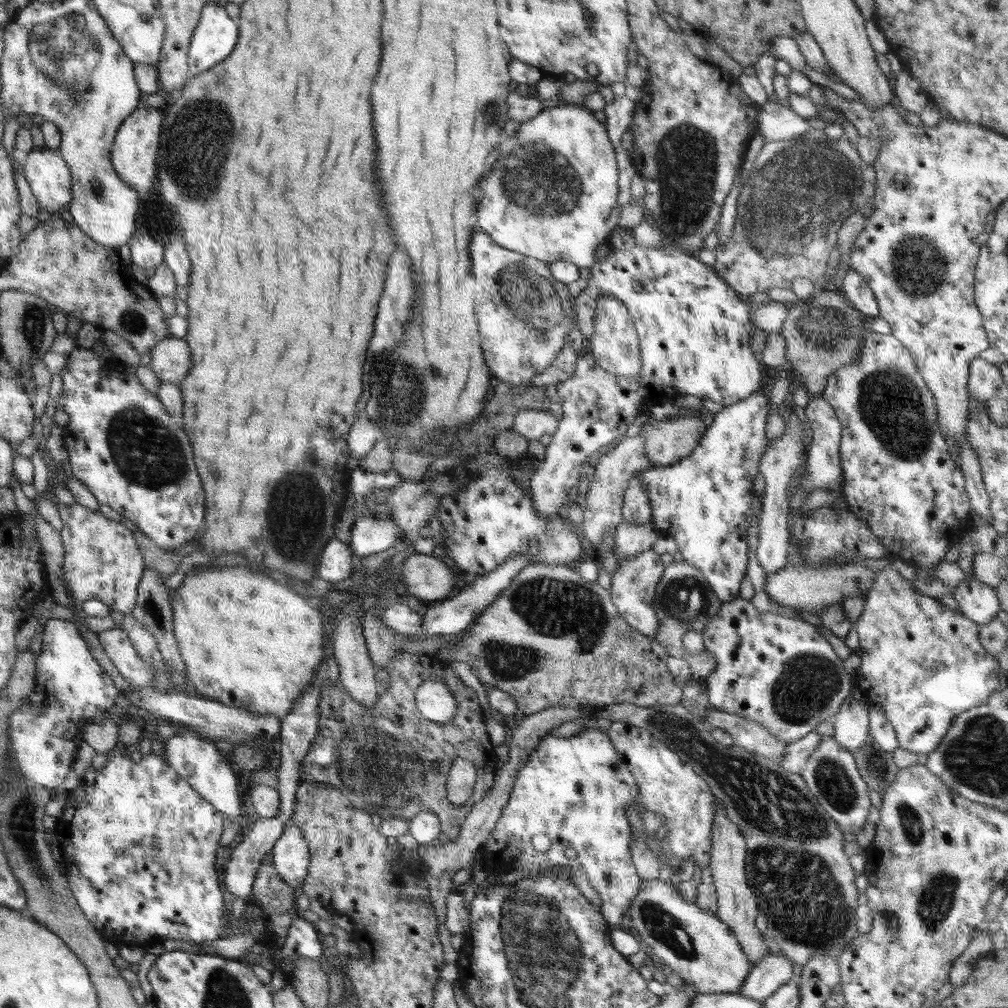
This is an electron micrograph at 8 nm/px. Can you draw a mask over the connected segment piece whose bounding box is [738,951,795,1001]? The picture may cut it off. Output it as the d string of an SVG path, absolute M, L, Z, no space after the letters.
M769 953L754 965L747 974L739 993L754 1000L767 999L780 986L792 980L793 962L784 953Z

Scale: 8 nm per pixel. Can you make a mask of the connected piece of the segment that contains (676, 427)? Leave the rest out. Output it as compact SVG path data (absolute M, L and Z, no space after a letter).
M670 417L644 423L639 435L644 439L645 453L652 466L665 467L686 458L706 432L699 417Z

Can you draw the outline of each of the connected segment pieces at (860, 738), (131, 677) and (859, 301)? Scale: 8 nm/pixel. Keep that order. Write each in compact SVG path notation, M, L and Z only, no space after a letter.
M850 694L836 714L832 737L846 750L860 748L869 737L869 716L864 705L864 700L854 699Z
M120 626L104 630L98 640L124 680L134 688L153 686L153 670L144 664L132 638Z
M852 269L846 270L839 287L851 304L860 312L868 315L870 319L879 316L877 298L858 272Z

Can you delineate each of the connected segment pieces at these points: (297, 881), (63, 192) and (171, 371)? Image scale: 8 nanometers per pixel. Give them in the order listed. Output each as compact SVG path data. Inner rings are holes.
M288 824L270 852L271 863L280 878L291 886L295 893L300 892L307 876L306 870L309 870L308 860L312 860L308 845L301 829Z
M35 148L21 164L41 210L53 213L72 198L72 173L58 149Z
M166 338L152 348L152 361L148 367L161 381L176 382L180 386L192 366L190 352L189 344L184 338Z

